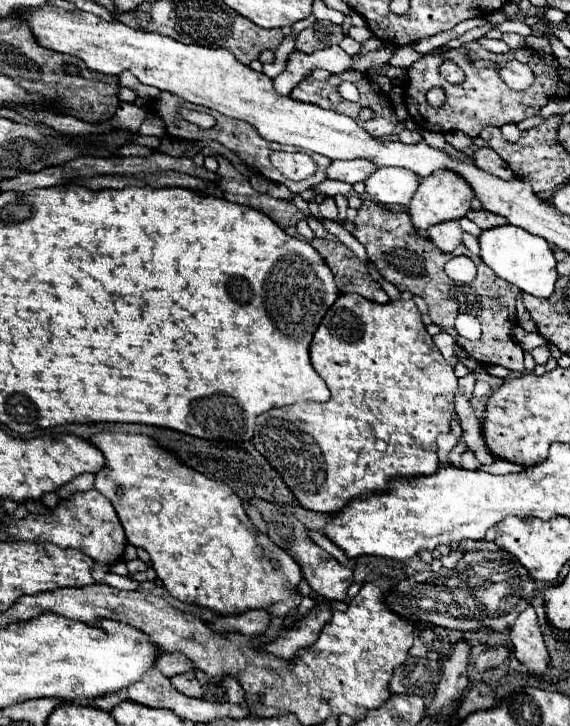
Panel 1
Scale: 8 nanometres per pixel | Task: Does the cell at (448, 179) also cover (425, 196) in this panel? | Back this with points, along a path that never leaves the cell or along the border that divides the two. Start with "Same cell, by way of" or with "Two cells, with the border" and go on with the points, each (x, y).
Same cell, by way of (430, 195)

